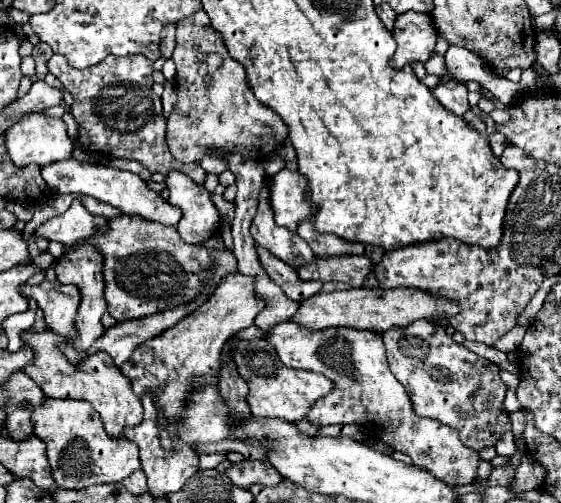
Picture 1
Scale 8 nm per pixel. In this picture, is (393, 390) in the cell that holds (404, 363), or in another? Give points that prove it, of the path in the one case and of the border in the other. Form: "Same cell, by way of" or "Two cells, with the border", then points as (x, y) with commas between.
Two cells, with the border (381, 335), (390, 370), (409, 394), (414, 412), (419, 417), (434, 419), (448, 425), (459, 436)

